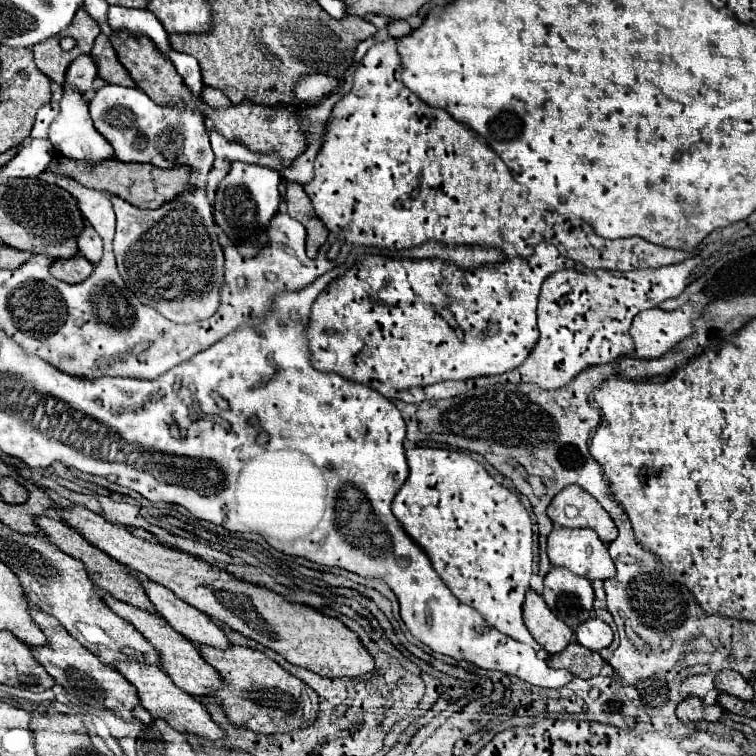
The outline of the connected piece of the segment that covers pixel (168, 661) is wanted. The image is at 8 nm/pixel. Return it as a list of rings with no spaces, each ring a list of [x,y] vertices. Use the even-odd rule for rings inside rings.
[[[103,594],[103,600],[107,602],[107,606],[121,618],[125,618],[127,622],[131,622],[137,630],[141,630],[141,634],[159,650],[159,656],[161,656],[161,668],[171,676],[171,680],[185,692],[189,692],[191,696],[211,696],[211,692],[219,690],[221,688],[221,676],[213,670],[213,666],[209,666],[203,656],[199,654],[199,648],[183,638],[179,632],[175,632],[169,622],[165,618],[161,618],[159,614],[151,614],[151,612],[145,612],[141,608],[135,608],[131,604],[125,604],[121,600],[115,600],[111,594]]]

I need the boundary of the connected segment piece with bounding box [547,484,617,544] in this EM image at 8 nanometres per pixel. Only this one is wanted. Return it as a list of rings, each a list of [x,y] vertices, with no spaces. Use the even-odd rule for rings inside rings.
[[[575,484],[563,488],[551,500],[547,516],[565,528],[591,528],[605,544],[617,536],[617,528],[601,504]]]

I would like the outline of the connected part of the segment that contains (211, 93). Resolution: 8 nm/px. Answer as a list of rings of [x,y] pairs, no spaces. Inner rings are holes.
[[[205,88],[205,90],[203,90],[203,100],[205,100],[205,104],[207,104],[209,108],[215,108],[215,110],[225,108],[225,106],[231,104],[231,102],[227,100],[227,96],[225,96],[223,92],[215,90],[215,88]]]

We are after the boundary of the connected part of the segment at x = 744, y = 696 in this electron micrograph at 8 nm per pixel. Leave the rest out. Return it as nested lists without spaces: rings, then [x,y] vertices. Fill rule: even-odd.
[[[723,670],[717,674],[715,678],[715,686],[721,690],[721,692],[727,692],[739,700],[753,700],[755,692],[753,692],[753,686],[735,670]]]

